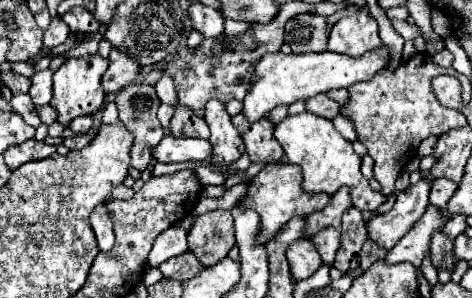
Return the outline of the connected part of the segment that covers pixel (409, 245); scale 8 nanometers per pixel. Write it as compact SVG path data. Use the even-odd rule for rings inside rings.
M430 204L424 212L424 218L420 218L420 222L416 222L416 226L412 226L412 230L400 238L400 242L386 254L384 262L410 262L418 268L428 252L432 234L440 230L440 222L444 222L444 218L440 218L440 210L436 210L436 206Z

